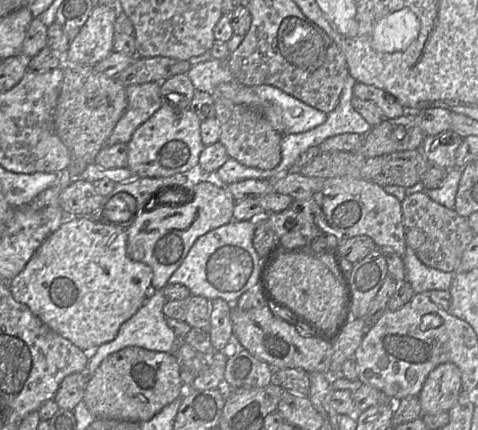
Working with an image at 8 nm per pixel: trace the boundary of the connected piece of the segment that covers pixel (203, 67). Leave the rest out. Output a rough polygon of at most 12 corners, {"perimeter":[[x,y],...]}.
{"perimeter":[[206,51],[188,61],[196,90],[213,94],[234,80],[227,58]]}

